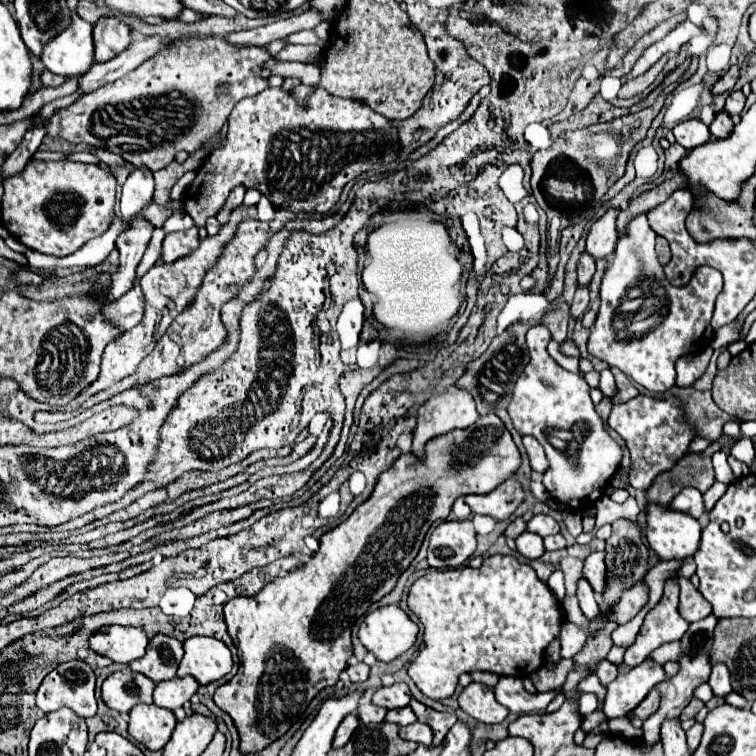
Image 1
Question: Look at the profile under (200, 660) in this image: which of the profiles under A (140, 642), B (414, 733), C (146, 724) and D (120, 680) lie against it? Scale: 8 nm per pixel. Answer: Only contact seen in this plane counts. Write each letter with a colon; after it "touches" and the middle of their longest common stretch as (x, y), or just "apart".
A: apart
B: apart
C: apart
D: apart

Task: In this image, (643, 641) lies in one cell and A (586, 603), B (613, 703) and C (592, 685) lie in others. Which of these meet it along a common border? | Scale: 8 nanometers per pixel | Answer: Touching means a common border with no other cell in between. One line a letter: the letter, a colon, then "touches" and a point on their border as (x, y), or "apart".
A: apart
B: touches (639, 664)
C: apart

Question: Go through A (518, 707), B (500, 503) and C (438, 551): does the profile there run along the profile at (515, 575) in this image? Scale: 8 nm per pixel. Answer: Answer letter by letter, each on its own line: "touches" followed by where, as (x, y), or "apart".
A: touches (510, 676)
B: apart
C: touches (453, 567)

